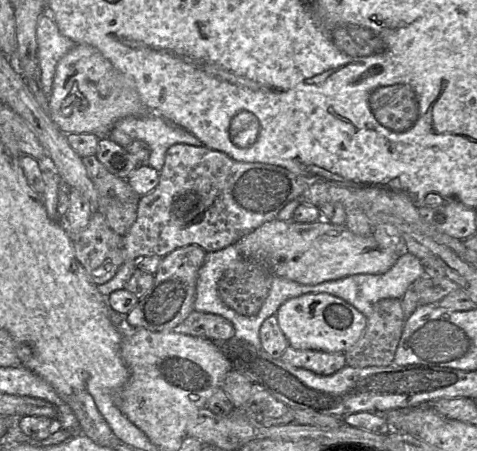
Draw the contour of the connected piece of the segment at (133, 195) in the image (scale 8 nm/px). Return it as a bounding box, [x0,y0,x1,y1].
[82,156,140,236]

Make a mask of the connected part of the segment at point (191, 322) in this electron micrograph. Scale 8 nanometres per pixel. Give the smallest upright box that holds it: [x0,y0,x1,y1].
[174,310,235,341]

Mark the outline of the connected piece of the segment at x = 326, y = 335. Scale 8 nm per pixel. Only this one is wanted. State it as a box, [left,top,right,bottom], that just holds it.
[275,293,367,353]

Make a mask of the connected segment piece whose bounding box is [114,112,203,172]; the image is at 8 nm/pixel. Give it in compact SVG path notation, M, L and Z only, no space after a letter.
M149 112L144 117L126 117L114 128L128 134L133 140L145 142L150 149L147 164L160 172L167 150L174 144L199 147L203 143L184 128L170 125L160 115Z

